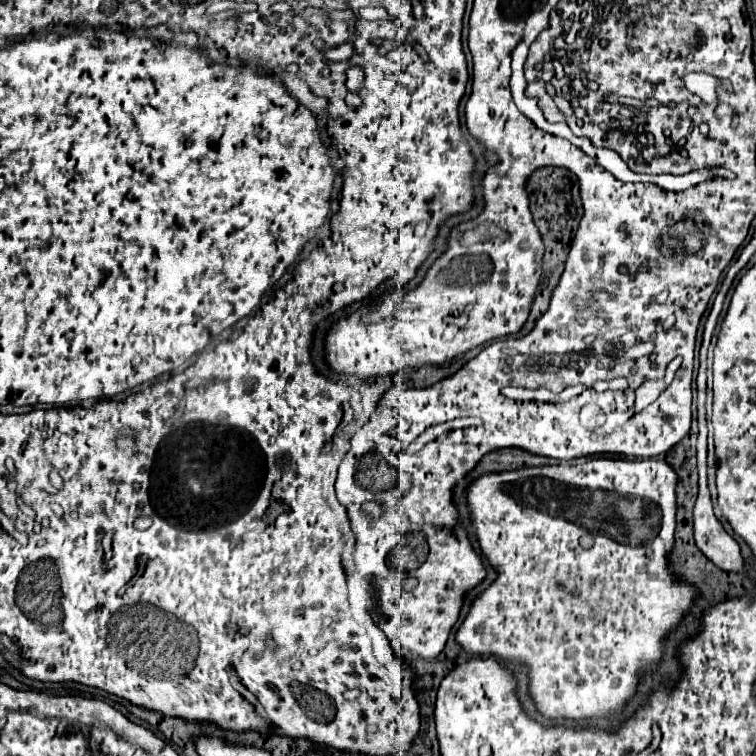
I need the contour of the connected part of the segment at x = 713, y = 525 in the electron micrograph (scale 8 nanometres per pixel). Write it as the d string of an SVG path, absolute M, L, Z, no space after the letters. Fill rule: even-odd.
M706 463L698 465L700 473L700 491L694 505L694 537L700 551L714 561L716 567L726 571L742 571L744 559L740 555L740 545L720 525L720 521L714 517L712 503L710 503L710 491L706 483Z

